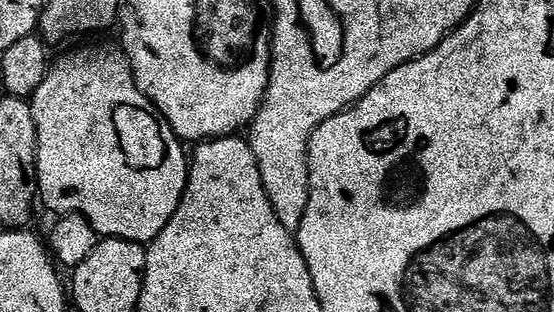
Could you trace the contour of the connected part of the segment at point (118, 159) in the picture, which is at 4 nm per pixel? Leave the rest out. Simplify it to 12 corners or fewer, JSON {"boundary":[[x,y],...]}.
{"boundary":[[125,50],[29,99],[45,209],[149,244],[188,154]]}

